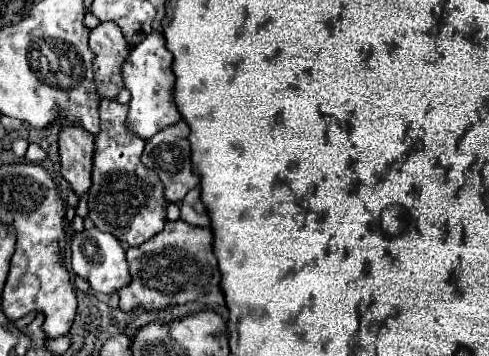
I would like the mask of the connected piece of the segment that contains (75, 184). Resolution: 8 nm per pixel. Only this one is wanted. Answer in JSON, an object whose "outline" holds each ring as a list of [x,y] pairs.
{"outline":[[[65,126],[59,134],[61,174],[81,198],[91,188],[91,170],[95,154],[95,136],[81,128]]]}

